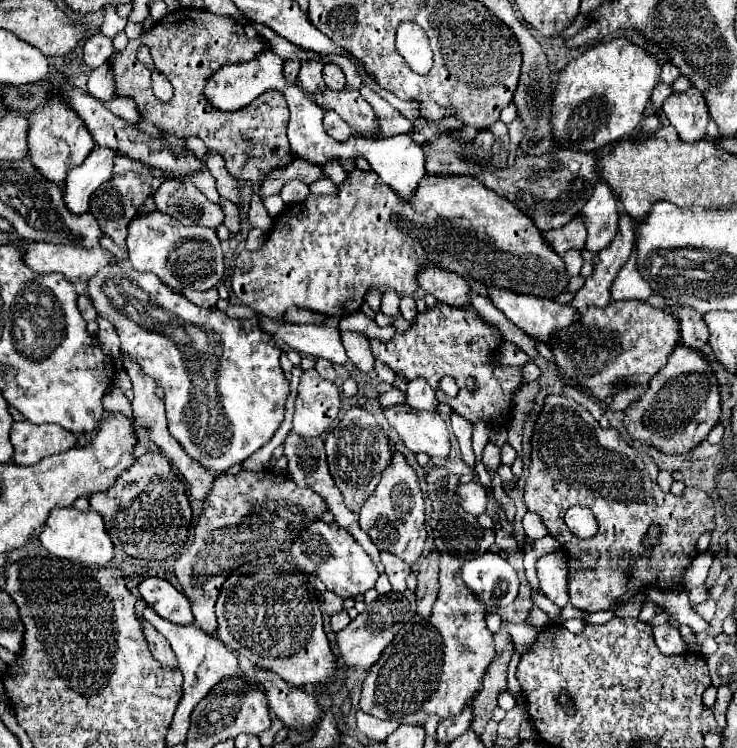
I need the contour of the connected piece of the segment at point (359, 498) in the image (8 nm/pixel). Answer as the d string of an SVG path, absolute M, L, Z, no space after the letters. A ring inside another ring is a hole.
M352 406L346 412L346 416L338 422L338 426L332 428L332 432L326 436L326 454L328 454L330 474L336 486L340 488L344 502L354 512L360 512L364 502L376 490L376 484L380 482L380 474L392 462L392 450L386 432L378 426L372 414L368 414L360 406Z

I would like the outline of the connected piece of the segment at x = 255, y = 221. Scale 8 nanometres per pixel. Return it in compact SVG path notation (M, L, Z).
M258 194L252 196L250 212L248 212L248 222L250 222L250 226L260 228L262 232L268 232L272 228L272 224L274 224L272 218L268 216L268 212L266 212L266 208L264 208L264 204L262 204L262 200L260 200Z

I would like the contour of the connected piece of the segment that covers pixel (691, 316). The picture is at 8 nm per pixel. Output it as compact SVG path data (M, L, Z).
M680 308L676 312L676 316L678 316L680 326L682 326L682 342L686 346L698 348L700 352L708 354L708 360L712 362L714 356L712 356L710 346L706 344L706 338L710 338L710 332L708 332L708 326L702 320L702 314L698 314L692 308Z

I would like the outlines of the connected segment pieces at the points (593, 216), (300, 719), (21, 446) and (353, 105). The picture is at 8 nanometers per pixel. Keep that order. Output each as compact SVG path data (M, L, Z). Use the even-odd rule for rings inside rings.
M600 182L594 188L592 198L584 206L584 224L588 230L586 250L598 254L614 240L618 228L618 208L616 196L608 184Z
M256 668L256 680L266 692L268 706L288 728L304 730L318 722L320 710L316 698L304 688L292 686L274 672L262 668Z
M22 420L12 424L10 442L14 446L14 462L34 466L46 456L76 446L76 436L56 424L34 426L32 422Z
M328 88L314 94L314 102L324 110L334 110L342 120L348 120L354 128L360 128L360 132L374 134L376 128L376 116L372 116L372 108L364 104L364 98L358 90L340 90L332 92Z

